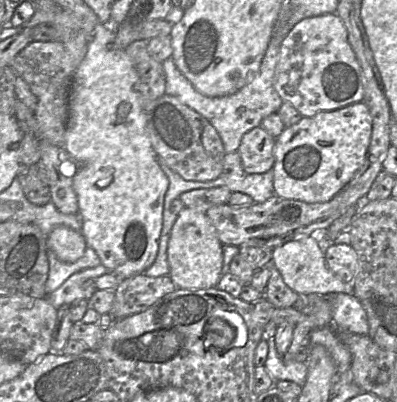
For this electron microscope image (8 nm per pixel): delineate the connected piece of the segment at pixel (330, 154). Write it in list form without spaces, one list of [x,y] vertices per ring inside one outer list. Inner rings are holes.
[[[361,101],[335,109],[320,111],[312,117],[302,117],[296,124],[285,127],[276,137],[273,182],[275,195],[306,203],[327,202],[337,195],[363,166],[372,135],[372,117]]]

